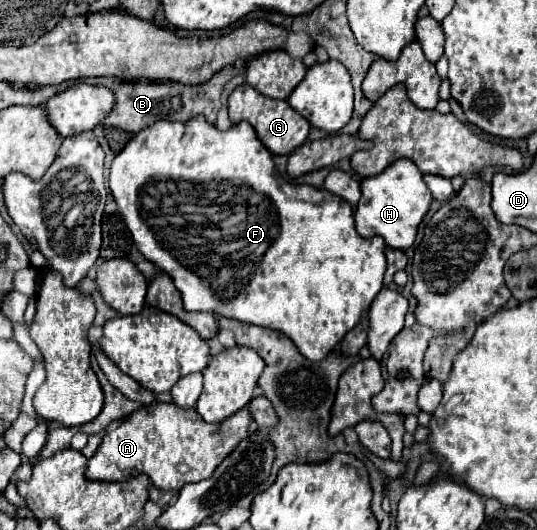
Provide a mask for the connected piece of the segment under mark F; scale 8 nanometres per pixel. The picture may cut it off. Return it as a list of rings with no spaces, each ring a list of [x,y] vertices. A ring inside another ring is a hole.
[[[198,115],[186,123],[158,121],[158,125],[152,125],[150,129],[142,129],[114,157],[110,167],[110,191],[118,203],[120,215],[124,217],[138,251],[148,261],[152,261],[158,269],[166,271],[174,279],[174,283],[176,283],[176,271],[212,271],[212,279],[206,281],[206,285],[196,287],[190,299],[198,301],[210,289],[212,309],[206,309],[206,311],[212,311],[242,323],[252,323],[258,327],[280,331],[286,337],[290,337],[292,343],[298,347],[298,351],[310,361],[322,361],[336,347],[336,343],[342,341],[342,337],[360,321],[362,311],[370,307],[378,289],[382,289],[382,279],[386,271],[386,257],[384,257],[386,243],[382,241],[382,237],[370,237],[370,239],[360,237],[354,229],[352,207],[340,197],[336,197],[334,193],[328,193],[326,189],[318,189],[312,185],[292,185],[284,177],[280,177],[272,163],[270,151],[262,145],[262,141],[256,137],[254,127],[246,121],[232,125],[228,131],[220,131],[212,123],[208,123],[202,115]]]

